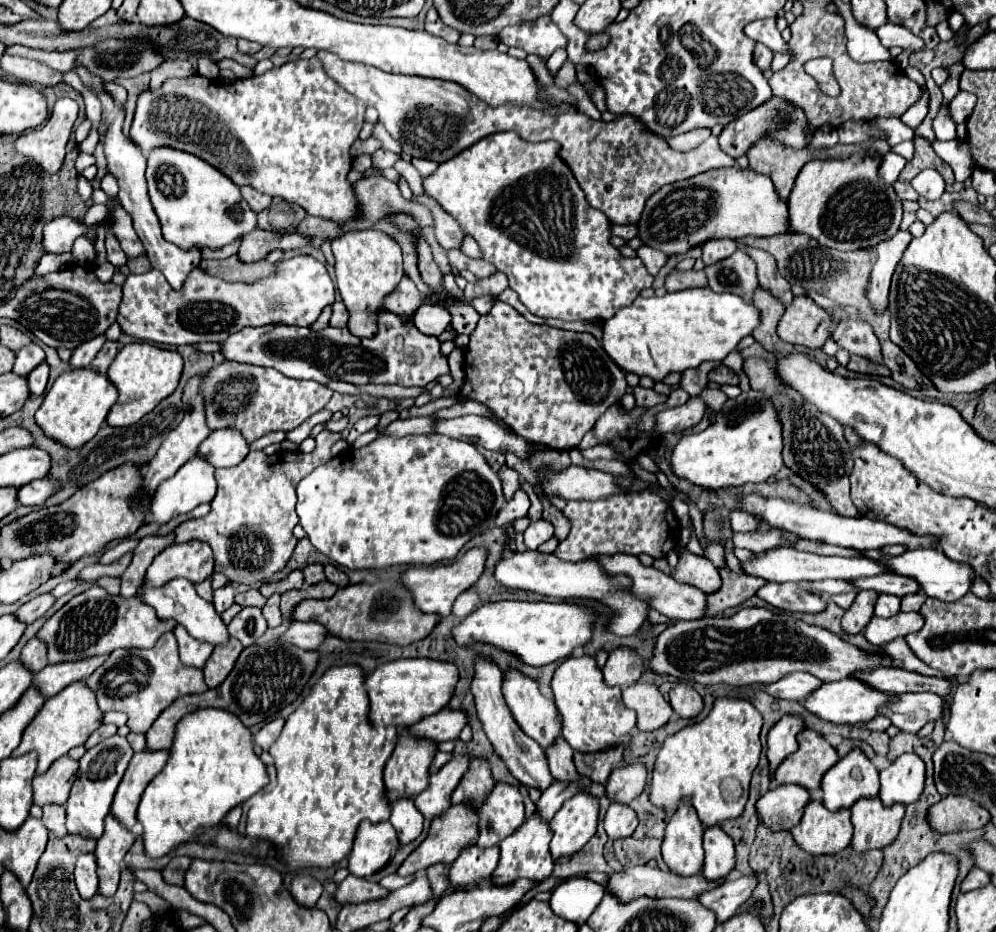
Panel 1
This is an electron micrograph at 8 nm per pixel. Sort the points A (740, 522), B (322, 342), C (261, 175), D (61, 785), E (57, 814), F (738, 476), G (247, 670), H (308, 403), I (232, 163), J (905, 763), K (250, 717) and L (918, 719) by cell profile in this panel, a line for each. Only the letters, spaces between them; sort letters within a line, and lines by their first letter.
A
B
C I
D
E
F
G K
H
J
L

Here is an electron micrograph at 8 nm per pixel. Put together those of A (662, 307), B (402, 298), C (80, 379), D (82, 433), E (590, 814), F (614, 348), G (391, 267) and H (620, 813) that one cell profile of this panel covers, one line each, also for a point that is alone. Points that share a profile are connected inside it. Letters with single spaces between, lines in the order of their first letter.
A F
B
C D
E
G
H

